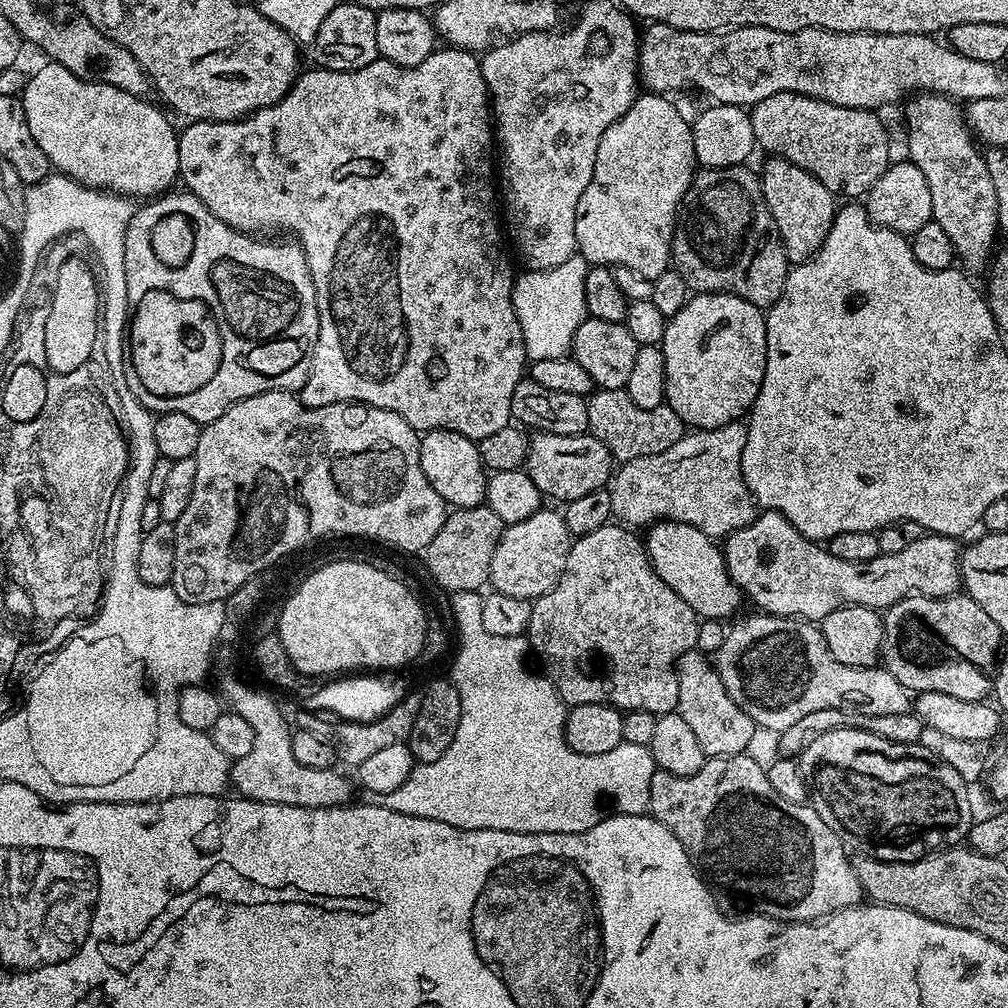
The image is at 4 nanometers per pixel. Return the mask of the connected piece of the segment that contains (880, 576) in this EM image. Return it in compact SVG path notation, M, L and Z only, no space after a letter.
M761 511L750 526L732 532L723 541L722 551L728 573L741 593L757 604L761 613L770 616L790 616L794 620L822 622L826 614L842 606L866 606L887 610L894 602L907 596L954 596L961 591L960 553L957 541L950 536L925 534L906 546L899 554L881 554L870 562L846 562L834 558L823 543L807 540L780 512Z

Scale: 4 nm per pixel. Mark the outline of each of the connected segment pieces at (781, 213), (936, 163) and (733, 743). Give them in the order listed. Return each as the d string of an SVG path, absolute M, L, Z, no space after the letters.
M779 158L769 161L764 172L759 173L760 189L778 226L788 263L795 266L810 259L826 242L826 234L830 234L830 226L838 211L837 197L830 190L826 190L826 186L822 186L818 178L802 170L802 166L794 166L794 162Z
M916 94L904 106L904 120L908 123L906 156L926 174L926 182L930 182L932 218L946 230L950 242L954 242L957 261L969 273L983 273L998 244L998 194L994 194L990 170L986 170L986 162L974 143L961 105L946 96Z
M695 650L682 654L676 663L678 678L677 709L690 726L692 733L698 737L698 746L702 746L705 757L738 756L749 751L752 735L758 732L758 725L726 694L722 678L715 663L705 653Z

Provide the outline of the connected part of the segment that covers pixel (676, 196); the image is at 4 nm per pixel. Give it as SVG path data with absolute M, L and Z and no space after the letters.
M664 94L637 95L630 110L626 110L626 114L611 124L606 134L602 134L598 142L598 158L594 158L590 186L582 190L574 218L576 246L579 255L589 265L629 268L645 276L648 282L669 271L672 263L672 231L676 228L680 206L698 168L689 117L684 117L668 100L671 99Z

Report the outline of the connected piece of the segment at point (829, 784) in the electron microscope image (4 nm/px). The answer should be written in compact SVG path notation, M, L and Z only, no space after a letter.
M835 728L818 734L810 746L800 751L798 757L800 772L808 783L812 809L838 834L838 838L849 849L857 853L873 856L886 862L914 862L917 853L895 852L907 840L928 832L931 828L967 829L973 823L972 800L968 797L970 786L947 762L942 762L919 742L903 744L870 734L861 728Z

